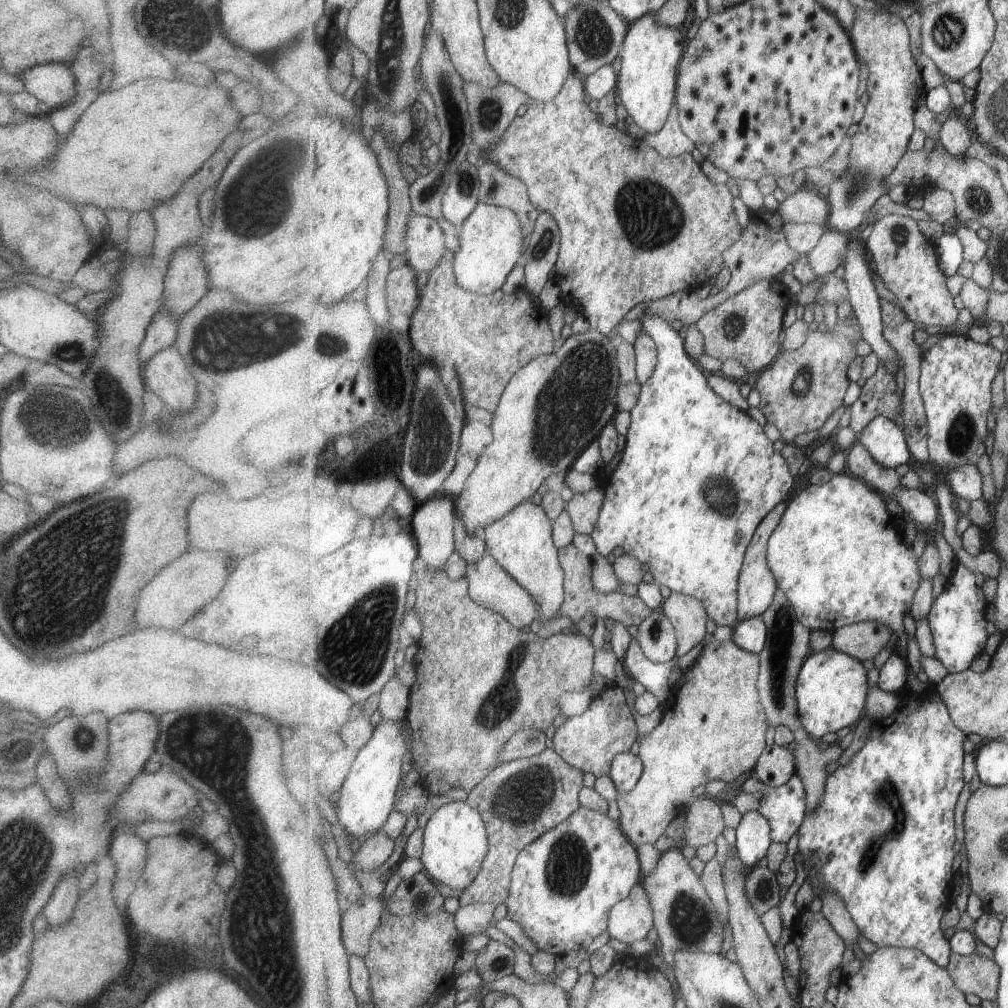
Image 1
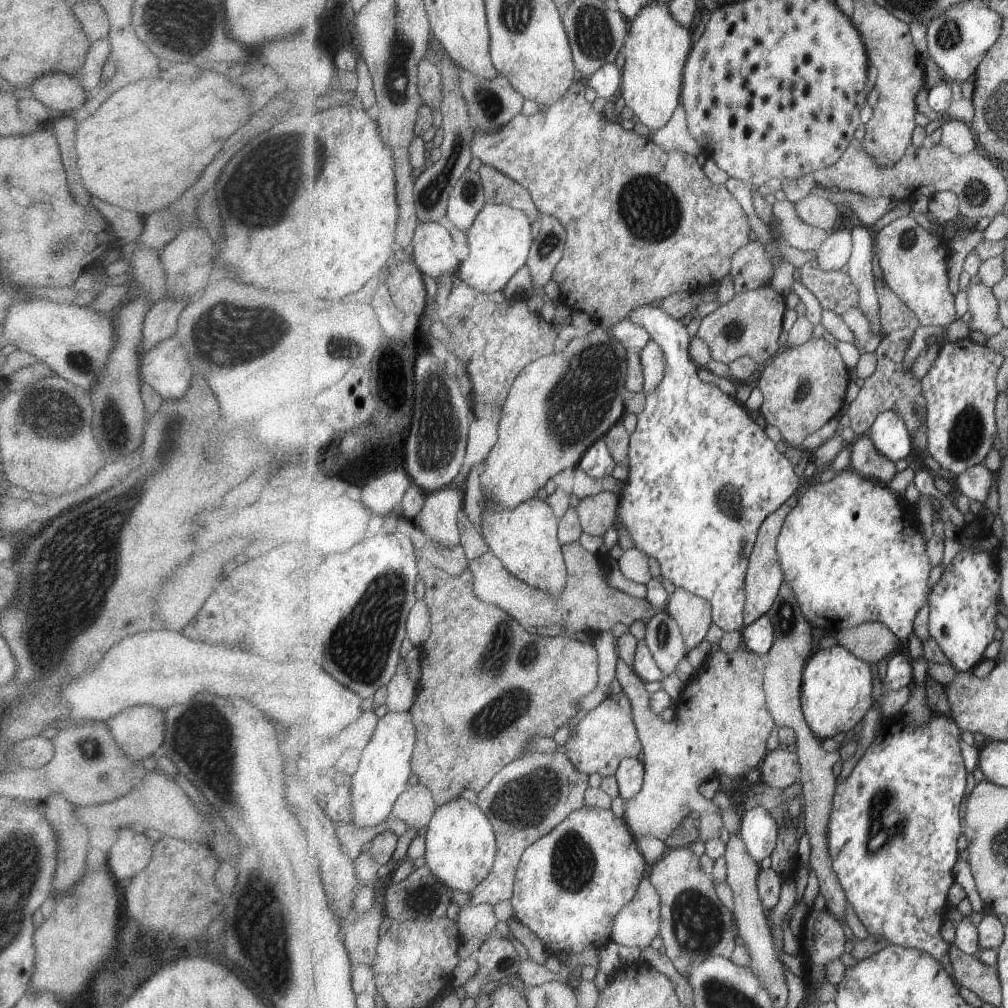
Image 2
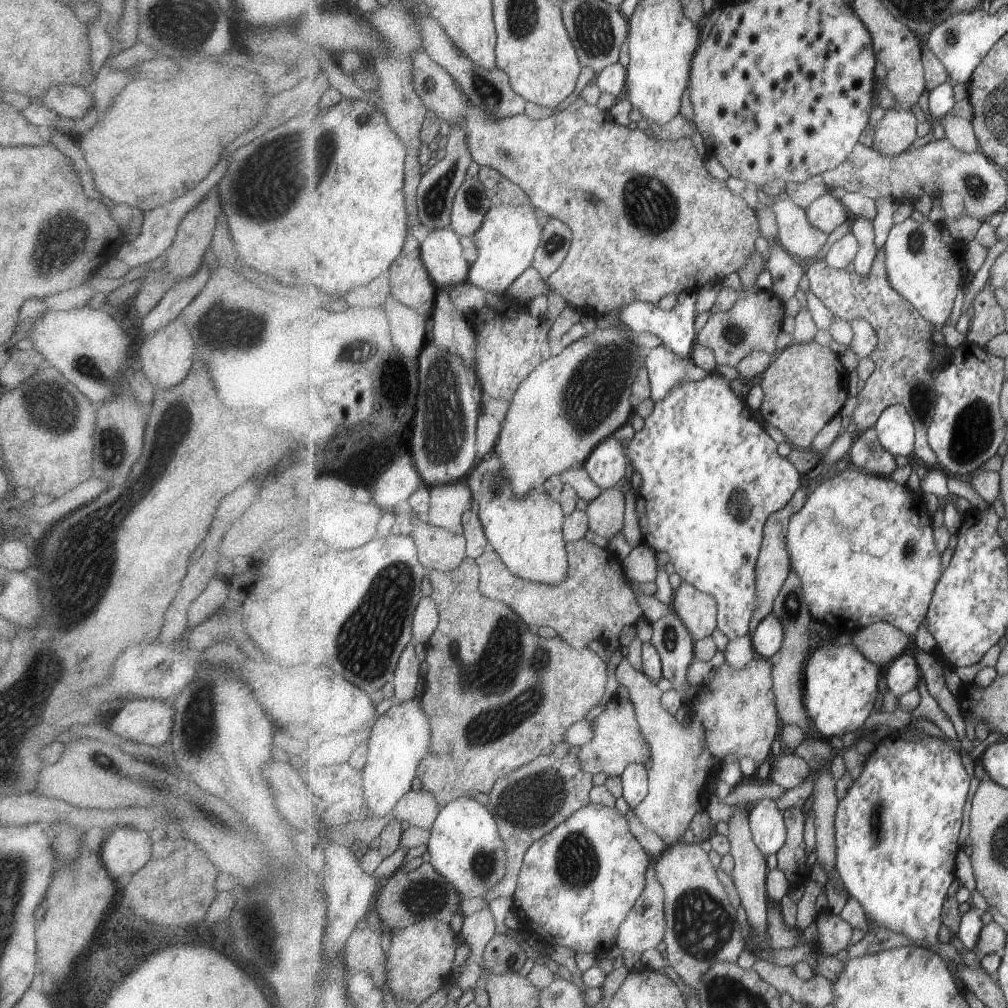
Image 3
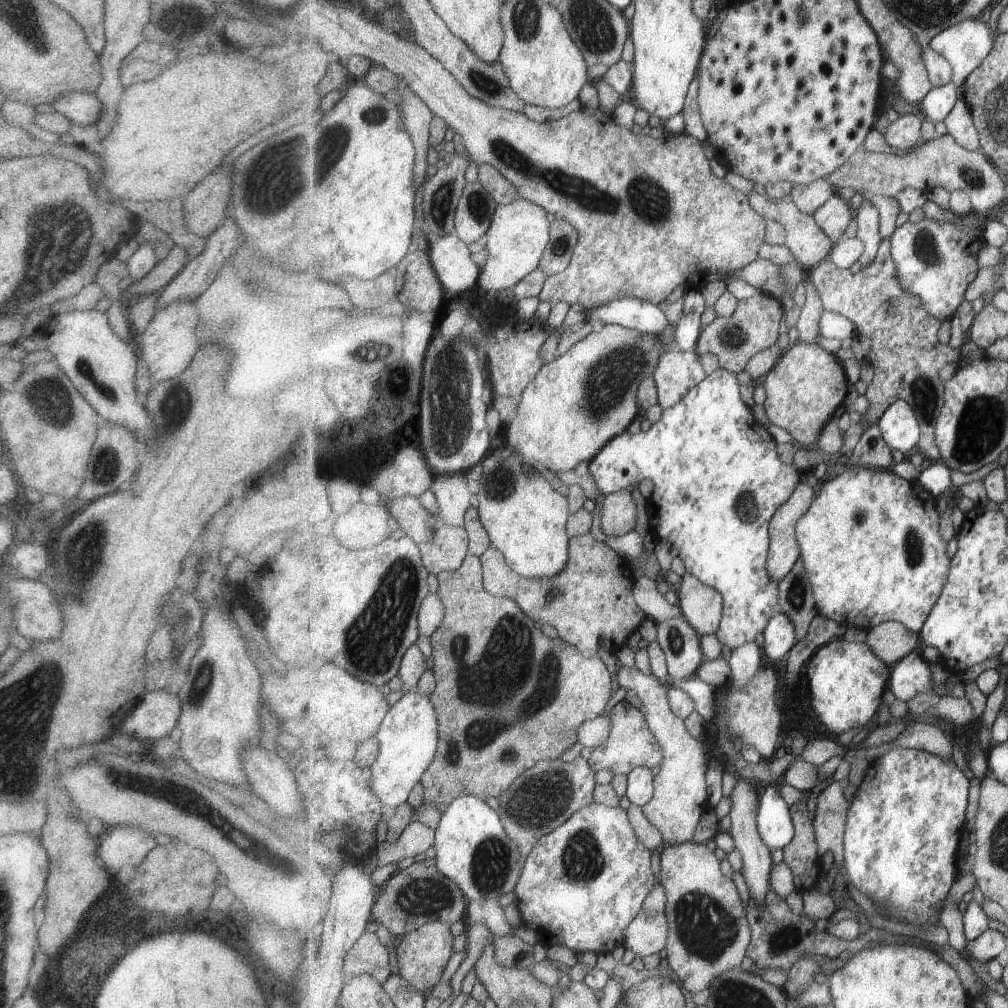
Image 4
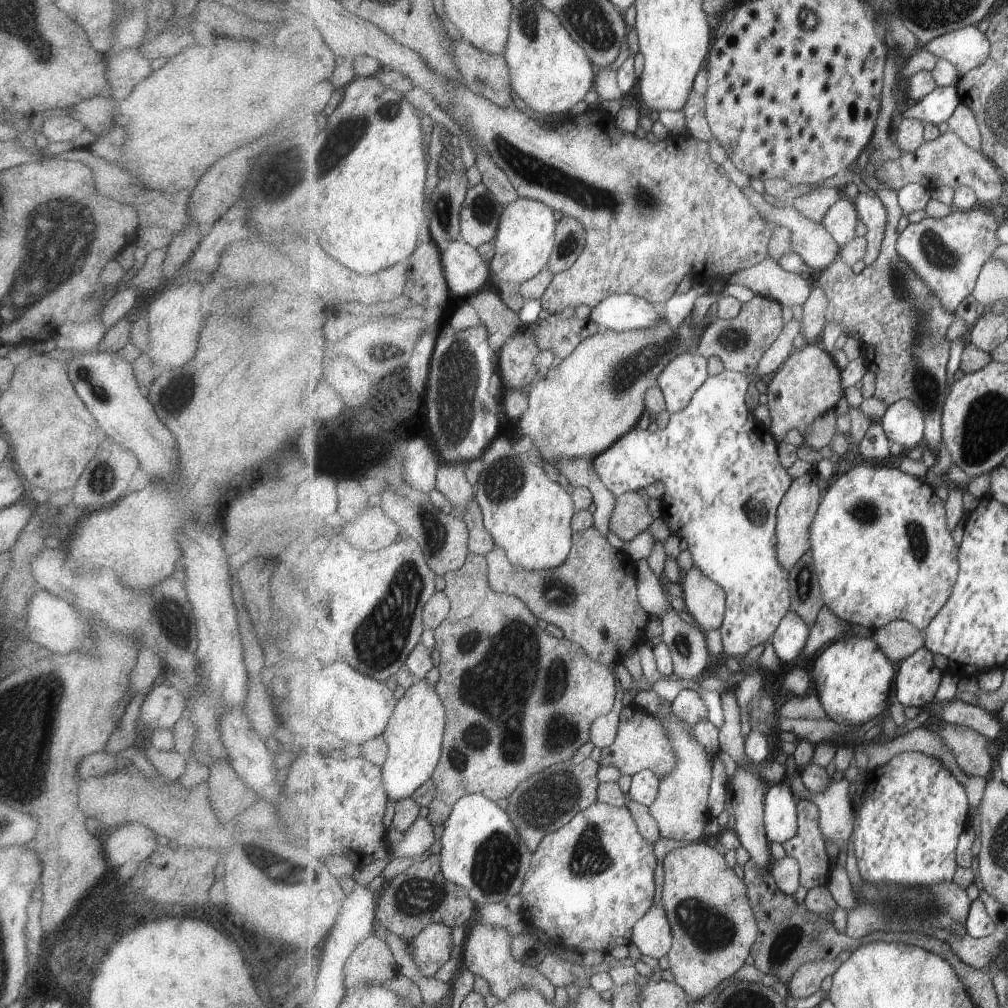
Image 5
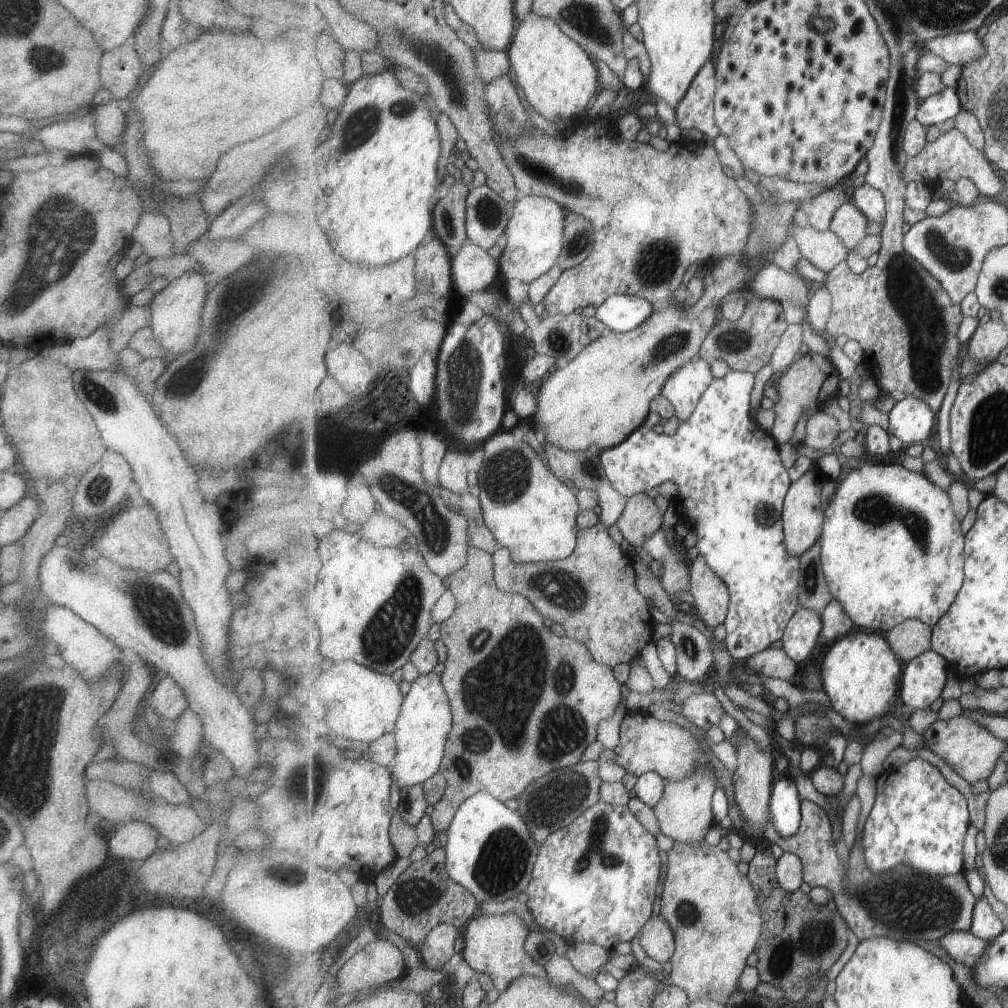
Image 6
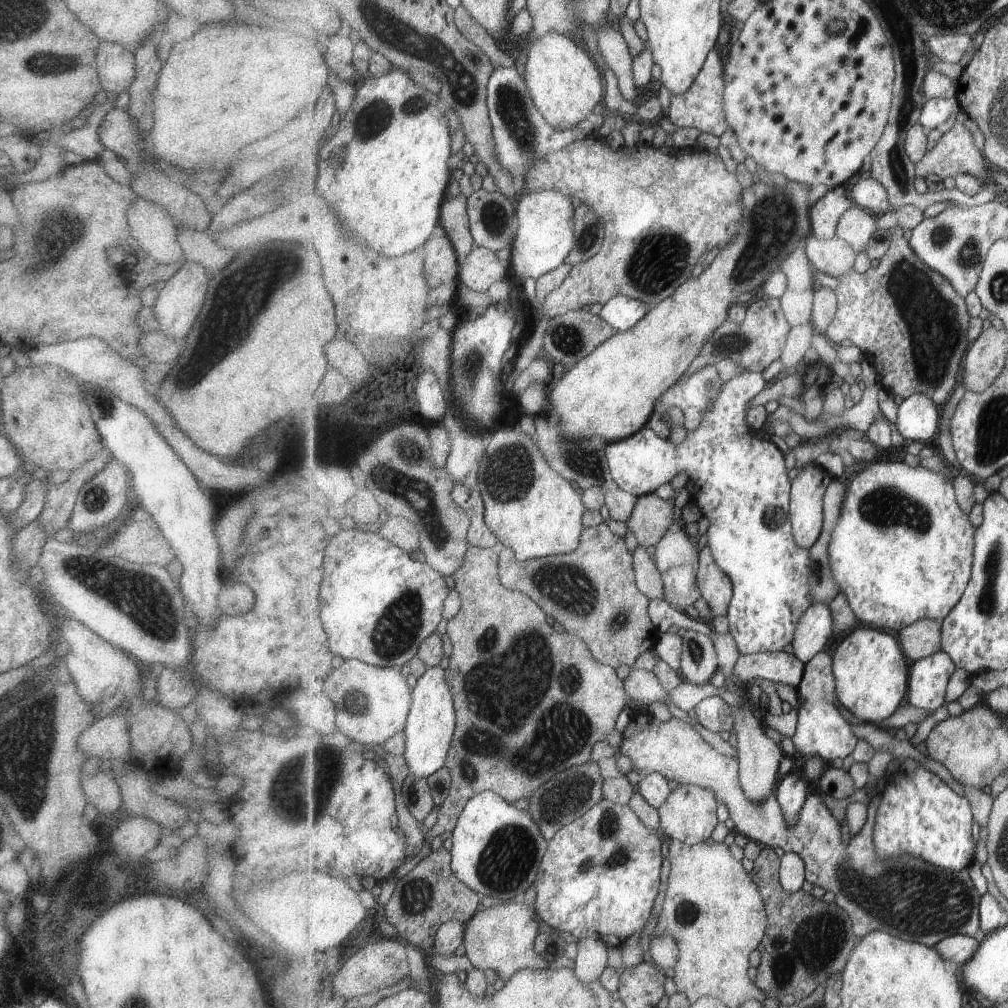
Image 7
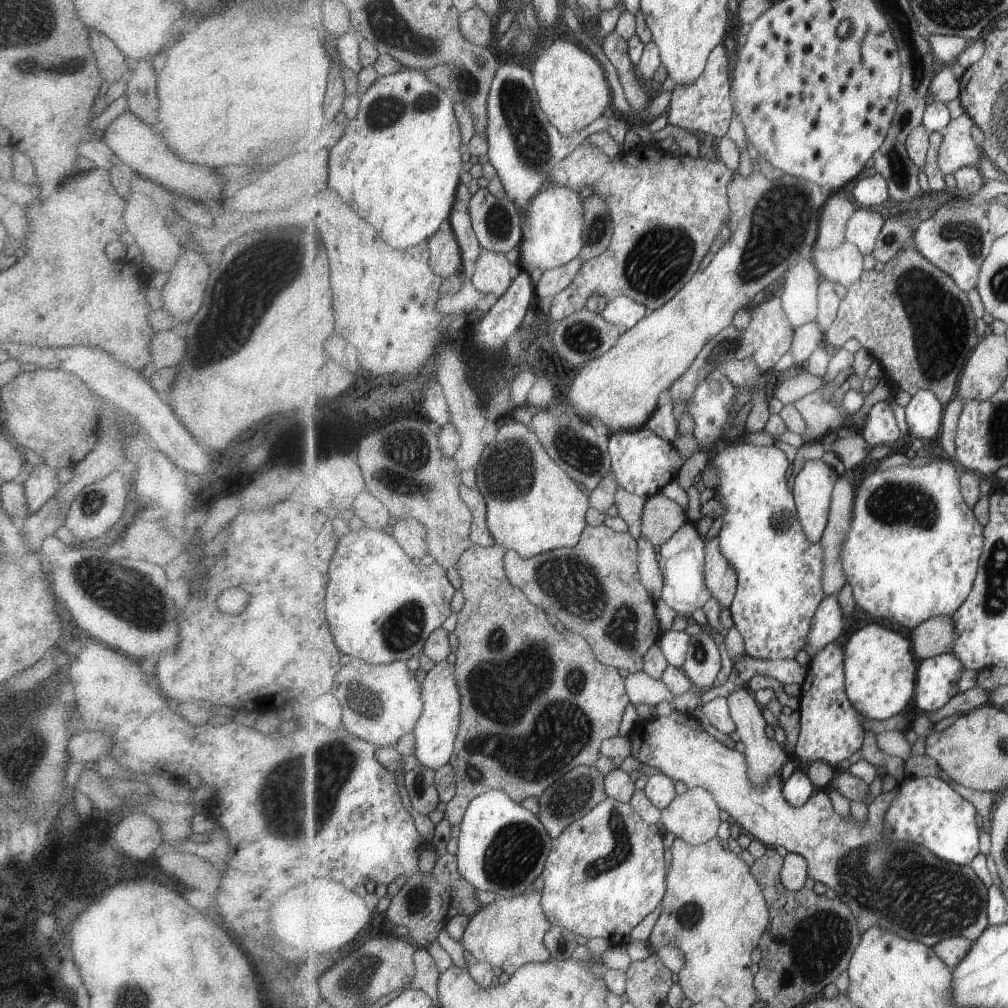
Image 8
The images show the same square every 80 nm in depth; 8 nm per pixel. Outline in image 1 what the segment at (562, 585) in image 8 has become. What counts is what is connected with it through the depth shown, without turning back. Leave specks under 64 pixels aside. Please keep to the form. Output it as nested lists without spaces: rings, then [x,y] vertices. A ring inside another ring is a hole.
[[[569,544],[559,550],[559,562],[561,568],[565,572],[565,602],[559,608],[557,617],[566,617],[573,623],[579,622],[585,614],[595,614],[596,618],[609,618],[617,620],[625,627],[631,625],[641,625],[645,622],[645,618],[649,618],[653,614],[653,610],[645,604],[639,596],[627,596],[619,591],[614,591],[609,594],[599,594],[593,584],[591,584],[591,574],[593,574],[593,564],[591,557],[583,554],[581,550],[577,550],[575,545]],[[486,555],[479,562],[469,565],[468,568],[466,577],[469,582],[469,596],[474,602],[501,614],[515,628],[526,630],[529,624],[537,621],[539,604],[535,602],[535,598],[493,556]]]

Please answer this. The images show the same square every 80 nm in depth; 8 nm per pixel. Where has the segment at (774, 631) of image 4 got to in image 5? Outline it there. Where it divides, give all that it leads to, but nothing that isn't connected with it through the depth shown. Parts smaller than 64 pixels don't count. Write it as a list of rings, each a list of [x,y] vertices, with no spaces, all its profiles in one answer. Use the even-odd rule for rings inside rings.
[[[795,611],[787,613],[771,638],[777,654],[789,664],[796,663],[806,647],[812,626]]]

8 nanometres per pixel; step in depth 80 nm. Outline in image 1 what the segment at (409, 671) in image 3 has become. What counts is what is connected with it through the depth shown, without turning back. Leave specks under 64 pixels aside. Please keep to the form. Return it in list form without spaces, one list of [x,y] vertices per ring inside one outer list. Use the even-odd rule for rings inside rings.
[[[397,678],[379,693],[381,700],[379,712],[383,719],[408,718],[412,700],[410,699],[412,688],[405,687]]]

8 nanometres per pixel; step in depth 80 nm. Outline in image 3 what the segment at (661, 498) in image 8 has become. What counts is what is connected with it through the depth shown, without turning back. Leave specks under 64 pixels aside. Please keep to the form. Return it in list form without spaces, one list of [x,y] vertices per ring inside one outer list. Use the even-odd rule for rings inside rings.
[[[613,487],[604,490],[599,498],[592,500],[587,506],[590,530],[594,530],[602,537],[612,539],[625,526],[625,492],[621,488]]]

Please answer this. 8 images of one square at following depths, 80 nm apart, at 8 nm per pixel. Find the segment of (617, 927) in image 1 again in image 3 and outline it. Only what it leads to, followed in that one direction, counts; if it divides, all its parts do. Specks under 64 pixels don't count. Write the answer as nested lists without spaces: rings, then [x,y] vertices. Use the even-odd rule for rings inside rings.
[[[658,859],[651,860],[646,874],[647,886],[644,893],[620,926],[617,945],[622,950],[633,950],[641,954],[645,950],[657,948],[661,942],[664,942],[666,892],[657,878],[657,863]]]

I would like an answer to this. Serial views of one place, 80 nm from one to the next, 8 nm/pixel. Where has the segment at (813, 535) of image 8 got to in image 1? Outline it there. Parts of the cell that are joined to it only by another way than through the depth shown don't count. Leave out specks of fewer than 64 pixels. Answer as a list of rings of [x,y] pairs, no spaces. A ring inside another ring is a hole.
[[[787,500],[780,502],[765,517],[765,520],[760,524],[760,528],[757,528],[757,533],[753,536],[753,541],[749,544],[749,549],[745,554],[745,562],[741,566],[739,590],[737,590],[737,594],[739,594],[739,598],[737,598],[737,614],[740,621],[761,616],[773,604],[776,598],[776,592],[779,588],[776,576],[773,574],[772,568],[768,563],[768,544],[772,538],[772,534],[784,518],[784,514],[789,508],[789,503]]]

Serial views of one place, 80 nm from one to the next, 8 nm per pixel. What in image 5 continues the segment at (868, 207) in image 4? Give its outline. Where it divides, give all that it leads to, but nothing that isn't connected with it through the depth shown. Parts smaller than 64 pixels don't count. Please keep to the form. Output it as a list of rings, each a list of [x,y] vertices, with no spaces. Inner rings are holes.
[[[871,190],[859,192],[854,202],[860,220],[867,228],[865,238],[868,240],[868,251],[862,259],[867,266],[871,265],[880,255],[888,221],[888,208],[882,198]]]

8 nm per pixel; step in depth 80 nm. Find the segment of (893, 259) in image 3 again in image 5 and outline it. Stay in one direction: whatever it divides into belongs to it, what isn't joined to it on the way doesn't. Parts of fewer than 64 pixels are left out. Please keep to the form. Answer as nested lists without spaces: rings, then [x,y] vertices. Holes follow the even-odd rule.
[[[977,206],[973,210],[964,211],[961,209],[954,210],[949,216],[945,218],[933,218],[933,217],[925,217],[921,219],[918,223],[911,223],[905,228],[905,230],[900,234],[900,240],[897,243],[897,250],[900,252],[900,255],[903,258],[907,259],[907,262],[916,270],[917,274],[920,274],[920,277],[933,289],[933,292],[941,299],[942,305],[945,307],[946,311],[954,311],[969,294],[973,294],[976,289],[976,284],[978,278],[980,277],[981,271],[984,268],[984,264],[992,258],[992,254],[1002,245],[1002,242],[999,240],[997,236],[997,230],[1000,229],[1000,226],[1005,224],[1005,216],[1004,221],[1001,222],[1001,218],[999,218],[999,214],[995,214],[995,212],[991,211],[991,206]]]

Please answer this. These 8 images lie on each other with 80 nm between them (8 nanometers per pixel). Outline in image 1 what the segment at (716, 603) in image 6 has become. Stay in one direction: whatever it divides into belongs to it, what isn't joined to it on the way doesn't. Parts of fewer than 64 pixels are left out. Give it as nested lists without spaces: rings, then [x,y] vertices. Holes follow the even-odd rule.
[[[675,592],[670,594],[661,608],[676,627],[679,642],[677,657],[687,654],[706,640],[710,616],[703,602]]]

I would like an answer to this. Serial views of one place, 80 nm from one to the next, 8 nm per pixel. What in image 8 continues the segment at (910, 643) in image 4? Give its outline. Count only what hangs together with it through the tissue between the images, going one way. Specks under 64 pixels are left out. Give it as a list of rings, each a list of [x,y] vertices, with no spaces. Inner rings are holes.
[[[938,616],[922,622],[912,630],[912,649],[919,662],[951,653],[956,643],[956,624],[950,616]]]

